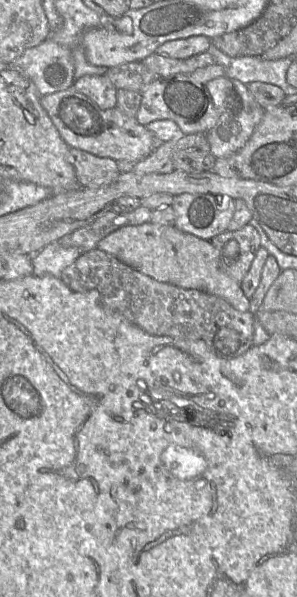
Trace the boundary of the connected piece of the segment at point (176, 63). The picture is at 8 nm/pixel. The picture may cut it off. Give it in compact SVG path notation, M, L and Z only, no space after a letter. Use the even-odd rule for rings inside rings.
M208 51L187 59L174 59L153 53L141 62L158 77L167 77L190 73L211 65L214 63L214 58Z

